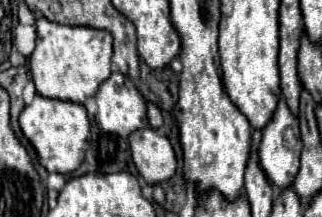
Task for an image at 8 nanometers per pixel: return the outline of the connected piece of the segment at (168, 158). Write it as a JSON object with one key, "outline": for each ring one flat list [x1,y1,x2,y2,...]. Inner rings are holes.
{"outline":[[142,128,130,134,132,160,138,168,138,174,146,184,160,184,174,176,176,156,170,140,152,128]]}

